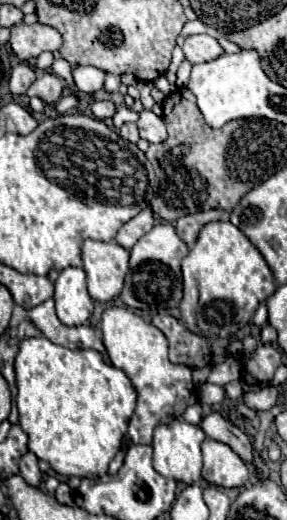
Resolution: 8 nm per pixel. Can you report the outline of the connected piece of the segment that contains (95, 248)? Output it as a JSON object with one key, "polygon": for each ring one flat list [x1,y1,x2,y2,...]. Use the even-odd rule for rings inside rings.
{"polygon":[[87,238,81,246,81,256,89,296,97,302,109,302,119,296,129,268,129,252,117,242,97,242]]}

